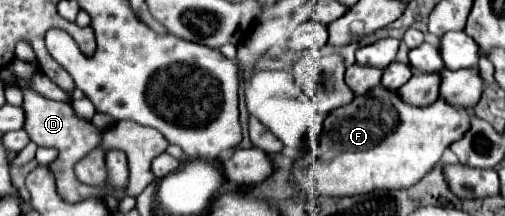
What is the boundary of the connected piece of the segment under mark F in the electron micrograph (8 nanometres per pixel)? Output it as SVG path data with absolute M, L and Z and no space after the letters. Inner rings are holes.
M373 87L365 95L355 95L355 99L333 111L323 123L319 159L309 161L309 155L297 159L293 167L293 181L297 189L309 189L315 195L327 197L349 197L369 193L373 189L405 189L415 185L423 175L427 175L441 159L443 151L467 133L471 127L471 109L455 107L439 97L427 107L415 107L405 103L397 91L387 91L387 87Z

